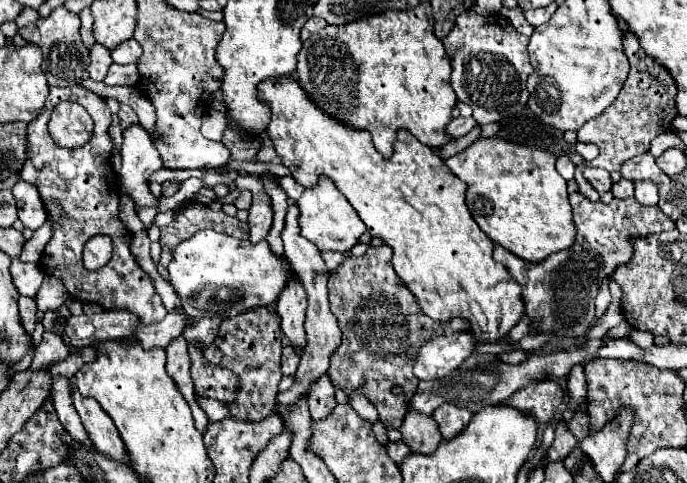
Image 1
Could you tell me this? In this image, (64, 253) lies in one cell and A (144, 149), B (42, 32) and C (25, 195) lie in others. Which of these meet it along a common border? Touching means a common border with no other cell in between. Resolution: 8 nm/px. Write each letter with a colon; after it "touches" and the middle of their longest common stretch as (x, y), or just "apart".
A: touches (117, 180)
B: touches (65, 86)
C: touches (38, 194)

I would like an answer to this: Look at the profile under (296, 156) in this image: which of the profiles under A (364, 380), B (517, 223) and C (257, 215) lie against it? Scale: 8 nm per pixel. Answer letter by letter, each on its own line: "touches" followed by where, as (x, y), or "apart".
A: touches (415, 296)
B: touches (466, 203)
C: apart

